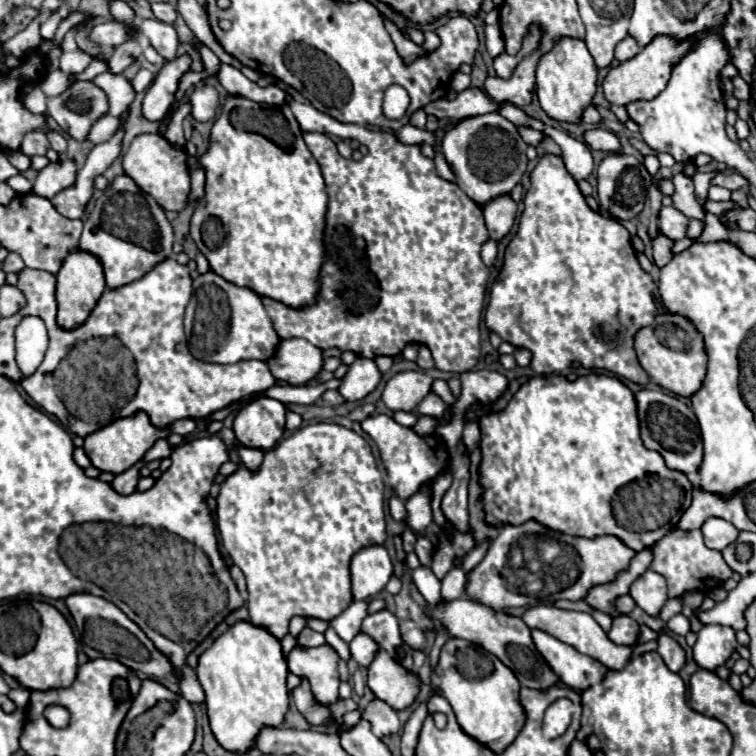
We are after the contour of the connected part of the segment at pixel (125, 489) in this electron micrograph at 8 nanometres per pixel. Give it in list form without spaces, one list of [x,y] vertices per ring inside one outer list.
[[[136,464],[136,466],[132,466],[130,470],[126,470],[126,472],[122,472],[122,474],[116,474],[114,480],[110,482],[112,488],[114,488],[118,494],[132,494],[132,492],[136,490],[138,480],[140,480],[138,470],[140,470],[140,466]]]

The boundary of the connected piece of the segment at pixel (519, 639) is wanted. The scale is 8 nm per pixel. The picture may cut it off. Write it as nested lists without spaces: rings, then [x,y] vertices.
[[[460,598],[452,600],[448,604],[440,602],[436,606],[428,606],[426,612],[436,620],[436,624],[444,624],[448,628],[450,636],[470,640],[470,642],[482,646],[484,650],[488,650],[490,654],[494,654],[500,662],[504,662],[516,674],[516,678],[520,680],[522,686],[546,690],[560,680],[552,672],[552,668],[546,664],[546,660],[540,656],[540,652],[536,650],[532,636],[530,636],[530,628],[520,618],[504,614],[504,612],[496,612],[484,604],[468,602],[468,600],[460,600]]]

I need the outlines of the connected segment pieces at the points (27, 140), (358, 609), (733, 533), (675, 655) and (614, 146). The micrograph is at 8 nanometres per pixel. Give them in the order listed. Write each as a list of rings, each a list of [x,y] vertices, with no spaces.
[[[30,132],[22,140],[22,152],[26,156],[46,156],[48,148],[50,148],[50,142],[44,132]]]
[[[352,602],[338,618],[334,618],[330,622],[330,626],[338,632],[338,636],[344,642],[350,642],[358,632],[360,632],[360,624],[364,620],[364,616],[368,614],[368,602]]]
[[[710,518],[702,526],[702,534],[704,534],[704,542],[708,548],[724,550],[728,544],[736,540],[740,530],[722,518]]]
[[[662,634],[662,636],[658,638],[658,650],[656,650],[656,652],[662,656],[662,660],[666,662],[666,666],[668,666],[672,672],[678,672],[678,670],[684,666],[684,662],[686,662],[684,650],[682,650],[680,644],[678,644],[674,638],[670,638],[668,634]]]
[[[596,128],[596,130],[588,130],[584,134],[584,140],[586,144],[592,148],[592,150],[602,150],[602,152],[622,152],[622,144],[620,144],[620,138],[608,130],[602,130],[602,128]]]

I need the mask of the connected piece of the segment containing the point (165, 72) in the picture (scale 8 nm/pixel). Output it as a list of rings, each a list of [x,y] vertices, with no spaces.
[[[180,56],[164,64],[164,68],[158,72],[154,82],[148,86],[144,102],[142,102],[142,114],[146,120],[162,120],[172,102],[174,102],[174,92],[178,88],[178,80],[184,72],[190,70],[190,58]]]

